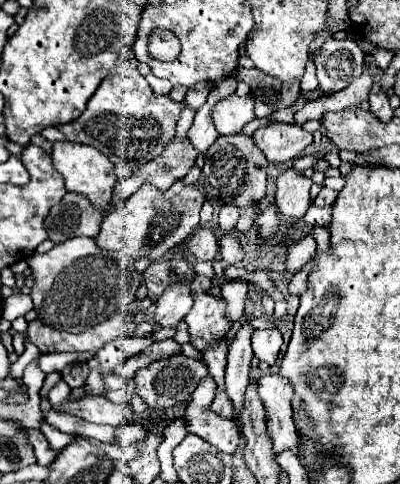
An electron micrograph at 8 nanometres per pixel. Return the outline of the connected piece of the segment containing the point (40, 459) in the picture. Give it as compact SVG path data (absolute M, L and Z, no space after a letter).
M26 429L26 433L28 433L30 445L34 447L34 455L36 455L38 465L50 465L60 455L60 451L54 451L50 447L48 439L38 429Z

